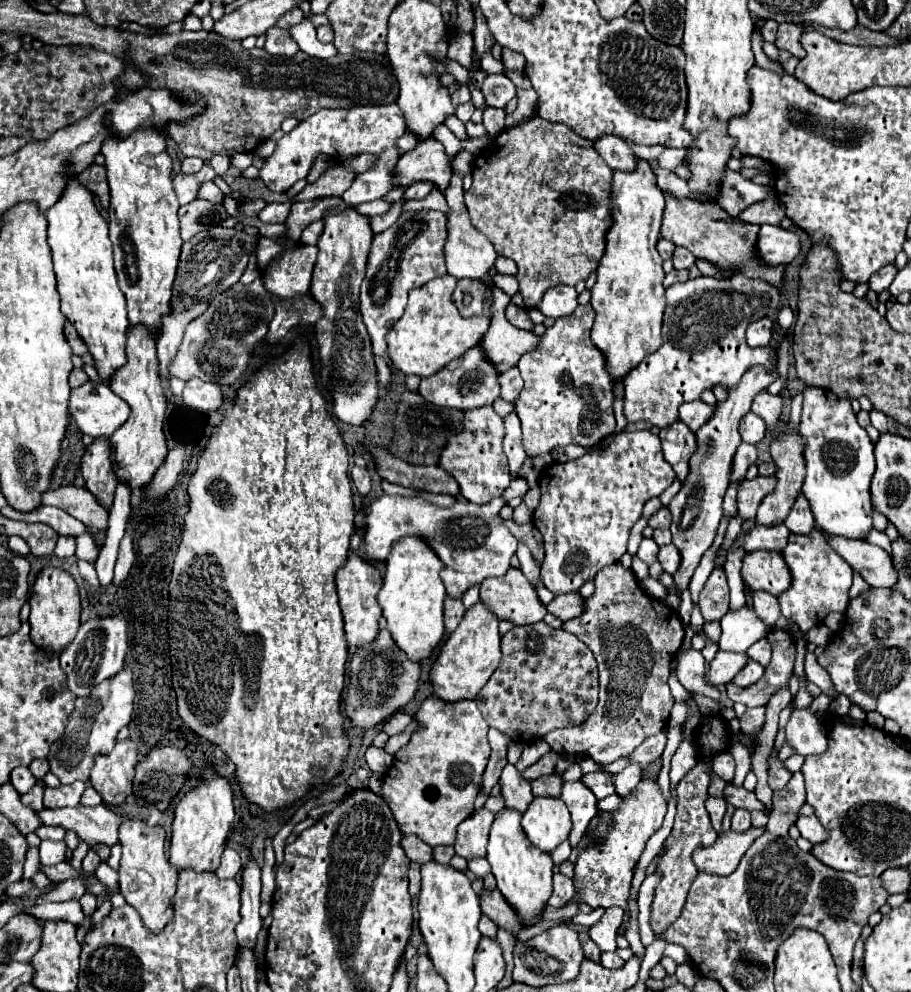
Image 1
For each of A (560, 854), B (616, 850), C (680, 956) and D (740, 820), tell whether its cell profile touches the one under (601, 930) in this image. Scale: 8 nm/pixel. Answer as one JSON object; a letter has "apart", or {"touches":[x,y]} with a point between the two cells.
{"A":"apart","B":{"touches":[623,914]},"C":"apart","D":"apart"}

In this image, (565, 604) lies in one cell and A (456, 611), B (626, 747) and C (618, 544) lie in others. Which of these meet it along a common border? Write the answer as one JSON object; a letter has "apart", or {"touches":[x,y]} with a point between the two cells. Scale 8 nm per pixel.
{"A":"apart","B":{"touches":[577,616]},"C":{"touches":[566,593]}}

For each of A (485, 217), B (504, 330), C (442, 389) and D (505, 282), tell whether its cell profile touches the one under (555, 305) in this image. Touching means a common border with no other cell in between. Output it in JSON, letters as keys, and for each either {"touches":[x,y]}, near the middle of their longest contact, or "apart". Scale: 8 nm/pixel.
{"A":{"touches":[553,287]},"B":"apart","C":"apart","D":"apart"}

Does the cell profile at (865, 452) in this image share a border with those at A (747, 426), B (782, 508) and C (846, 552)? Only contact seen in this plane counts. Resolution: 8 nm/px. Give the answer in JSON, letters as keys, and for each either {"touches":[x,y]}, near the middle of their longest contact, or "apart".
{"A":"apart","B":{"touches":[803,459]},"C":{"touches":[844,536]}}

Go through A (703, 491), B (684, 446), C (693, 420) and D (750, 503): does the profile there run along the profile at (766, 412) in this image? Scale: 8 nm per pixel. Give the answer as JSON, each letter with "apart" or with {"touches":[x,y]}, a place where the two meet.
{"A":{"touches":[754,397]},"B":"apart","C":"apart","D":"apart"}

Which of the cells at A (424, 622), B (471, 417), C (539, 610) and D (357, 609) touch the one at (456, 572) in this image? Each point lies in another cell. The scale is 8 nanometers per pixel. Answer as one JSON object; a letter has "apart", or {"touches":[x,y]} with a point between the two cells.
{"A":{"touches":[432,550]},"B":{"touches":[485,502]},"C":{"touches":[494,576]},"D":{"touches":[370,559]}}

